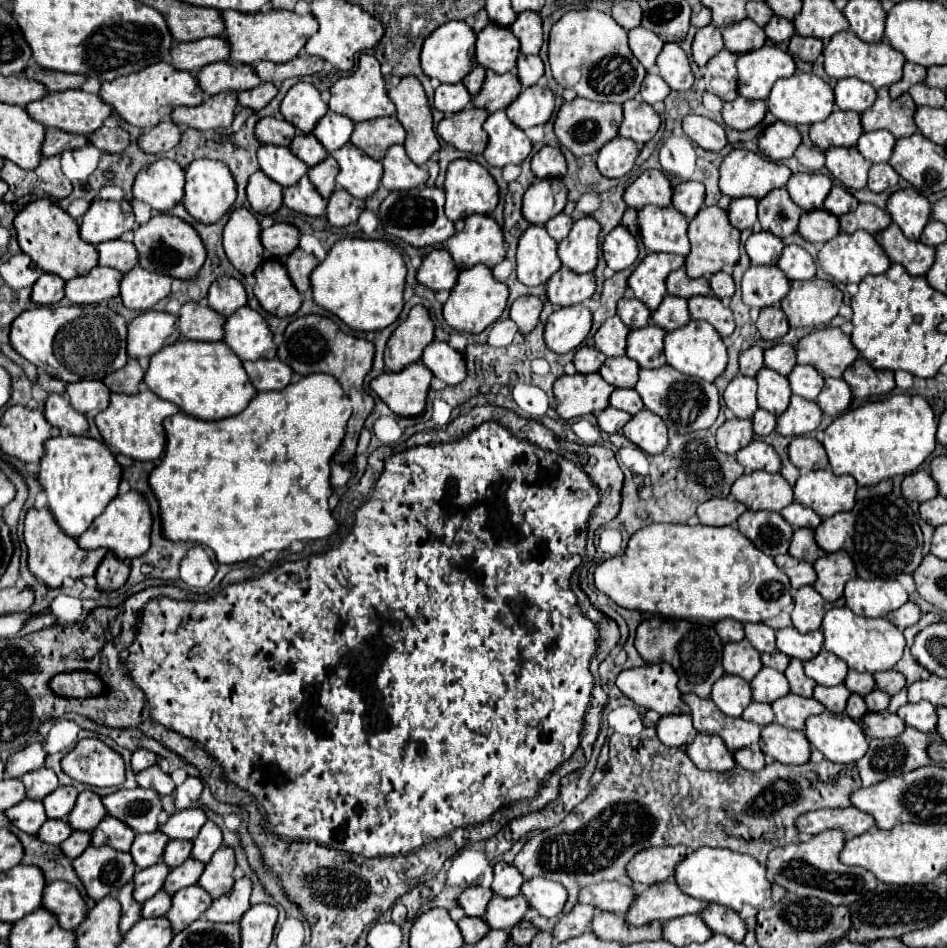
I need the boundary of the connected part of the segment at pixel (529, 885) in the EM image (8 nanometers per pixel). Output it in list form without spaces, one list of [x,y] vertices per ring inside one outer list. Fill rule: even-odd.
[[[531,878],[523,884],[521,892],[525,894],[531,908],[537,908],[541,916],[553,918],[563,912],[563,906],[567,902],[567,890],[565,886],[547,880],[547,878]]]

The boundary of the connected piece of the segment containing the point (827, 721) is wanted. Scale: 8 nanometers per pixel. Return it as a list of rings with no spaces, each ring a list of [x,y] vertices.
[[[823,712],[809,716],[805,736],[831,762],[857,762],[869,746],[863,728],[847,714]]]

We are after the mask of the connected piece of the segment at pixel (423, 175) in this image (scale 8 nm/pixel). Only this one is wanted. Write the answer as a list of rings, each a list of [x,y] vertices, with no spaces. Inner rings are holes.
[[[401,144],[389,146],[385,158],[383,158],[383,180],[381,184],[387,190],[409,190],[419,184],[425,184],[429,178],[427,166],[417,166],[409,160]]]

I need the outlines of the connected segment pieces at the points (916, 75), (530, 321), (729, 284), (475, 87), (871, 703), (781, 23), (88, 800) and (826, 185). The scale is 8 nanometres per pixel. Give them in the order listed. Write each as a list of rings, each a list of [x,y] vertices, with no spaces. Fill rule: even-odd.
[[[905,62],[905,68],[903,68],[903,78],[899,82],[895,82],[893,86],[889,86],[889,94],[893,98],[899,98],[901,94],[905,94],[913,84],[919,84],[925,80],[925,74],[927,74],[927,68],[925,66],[917,66],[917,64],[911,64],[911,62]]]
[[[521,296],[517,298],[513,304],[511,304],[511,310],[509,310],[509,318],[517,324],[519,332],[521,334],[527,334],[535,328],[535,324],[539,322],[539,314],[541,314],[541,308],[543,308],[543,302],[537,298],[537,296]]]
[[[723,270],[717,272],[711,276],[709,282],[711,282],[711,292],[721,300],[729,300],[735,292],[735,284],[733,284],[733,278],[729,272],[723,272]]]
[[[475,66],[475,68],[471,70],[471,74],[467,74],[467,76],[463,78],[463,84],[465,84],[465,88],[469,90],[469,94],[471,94],[473,98],[479,94],[483,82],[485,82],[485,68],[481,68],[481,66]]]
[[[875,688],[871,694],[865,696],[865,702],[867,702],[869,712],[883,712],[883,710],[887,710],[889,698],[891,698],[889,694],[885,694],[885,692],[881,692],[881,690]]]
[[[773,16],[769,20],[769,24],[765,26],[765,34],[771,42],[775,44],[781,44],[785,40],[789,40],[793,34],[795,34],[795,28],[793,28],[793,22],[787,20],[787,18],[781,18],[781,16]]]
[[[85,790],[77,796],[77,804],[73,812],[67,816],[67,820],[73,826],[73,830],[91,832],[105,816],[107,814],[105,814],[105,806],[101,806],[101,796],[91,790]]]
[[[799,172],[793,174],[787,182],[787,190],[793,198],[793,202],[801,210],[815,210],[823,208],[823,200],[827,198],[831,190],[831,180],[823,174],[809,174],[809,172]]]

